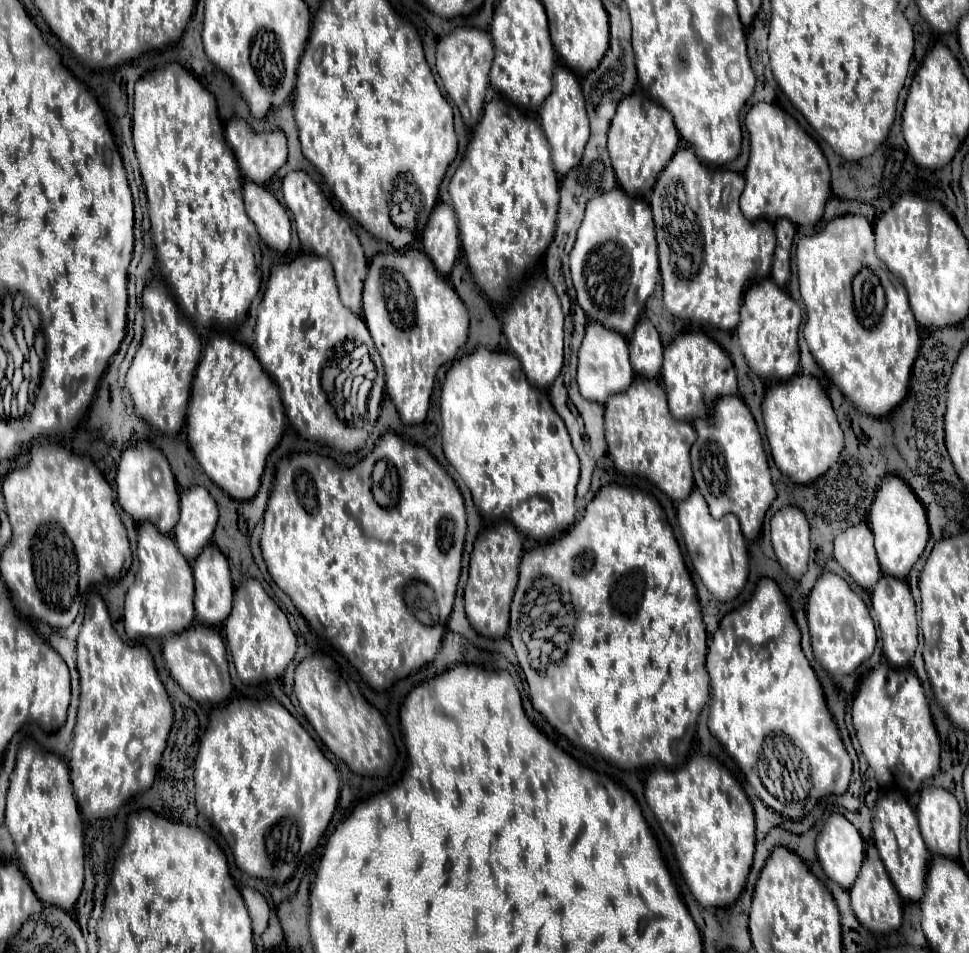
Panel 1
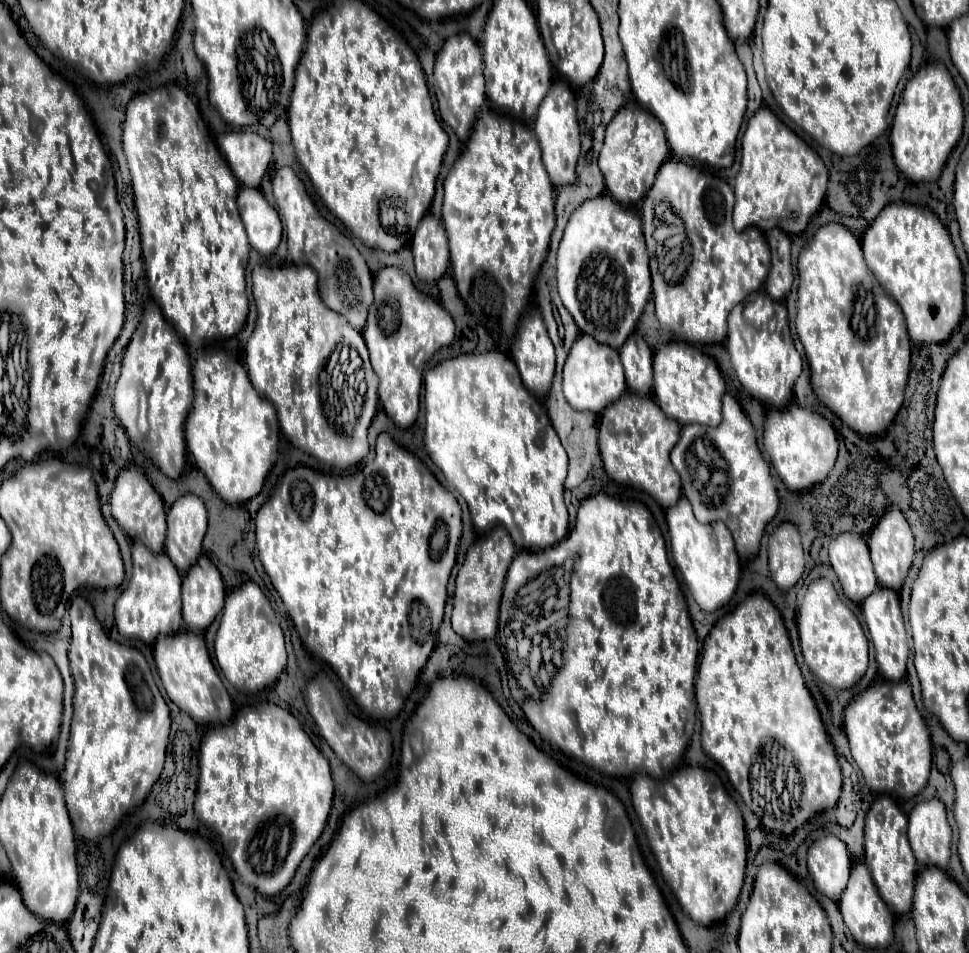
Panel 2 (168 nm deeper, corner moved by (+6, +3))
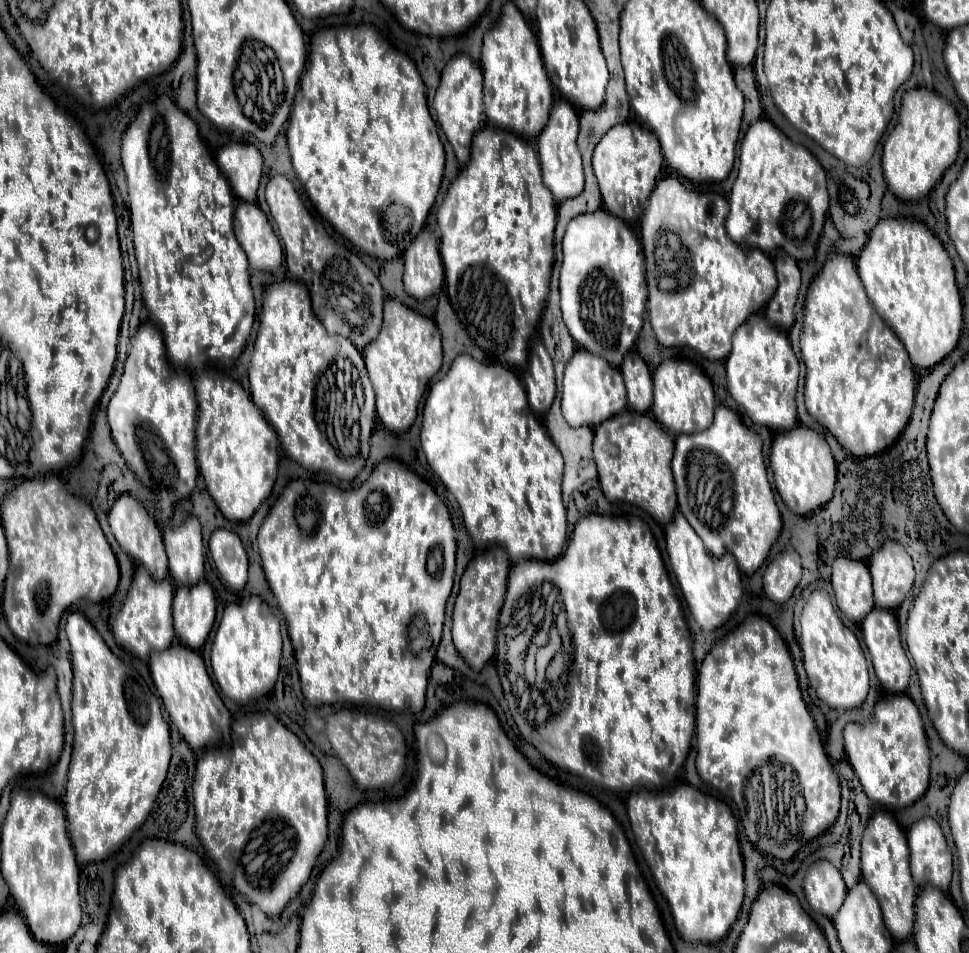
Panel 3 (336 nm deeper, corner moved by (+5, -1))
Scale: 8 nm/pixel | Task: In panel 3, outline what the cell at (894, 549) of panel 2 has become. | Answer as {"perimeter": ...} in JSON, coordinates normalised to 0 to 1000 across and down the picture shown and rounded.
{"perimeter":[[[915,567],[915,571],[911,571],[903,583],[899,583],[897,600],[901,607],[903,638],[920,642],[926,640],[936,627],[944,609],[944,598],[932,571]]]}

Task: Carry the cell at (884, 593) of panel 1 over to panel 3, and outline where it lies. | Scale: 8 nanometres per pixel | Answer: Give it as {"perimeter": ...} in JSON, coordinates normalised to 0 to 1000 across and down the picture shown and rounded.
{"perimeter":[[[903,638],[895,644],[895,651],[891,651],[889,661],[891,661],[891,672],[897,680],[899,695],[901,695],[901,701],[903,701],[903,707],[905,707],[909,720],[920,728],[932,728],[936,724],[936,718],[938,718],[940,697],[938,697],[938,693],[934,688],[934,682],[930,678],[928,657],[926,657],[924,644],[922,642],[907,642]]]}

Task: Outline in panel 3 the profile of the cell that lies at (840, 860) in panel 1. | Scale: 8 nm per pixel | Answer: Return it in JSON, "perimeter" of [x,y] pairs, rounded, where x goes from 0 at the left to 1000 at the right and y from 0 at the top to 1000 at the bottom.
{"perimeter":[[[845,902],[835,909],[829,923],[829,934],[837,955],[853,963],[862,961],[862,957],[868,953],[874,938],[866,913],[853,902]]]}

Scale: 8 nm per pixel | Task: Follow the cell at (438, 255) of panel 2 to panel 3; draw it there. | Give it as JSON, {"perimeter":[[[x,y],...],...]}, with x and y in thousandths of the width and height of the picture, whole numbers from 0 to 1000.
{"perimeter":[[[437,241],[418,262],[418,306],[437,317],[457,300],[457,275],[453,269],[453,254],[443,241]]]}

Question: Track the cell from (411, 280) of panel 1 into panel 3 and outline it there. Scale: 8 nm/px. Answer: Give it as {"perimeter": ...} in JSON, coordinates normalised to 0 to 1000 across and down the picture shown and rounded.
{"perimeter":[[[397,315],[397,334],[387,359],[375,367],[375,378],[389,418],[389,437],[404,453],[418,453],[430,437],[432,420],[445,395],[455,386],[455,350],[445,334],[422,325],[412,315]]]}

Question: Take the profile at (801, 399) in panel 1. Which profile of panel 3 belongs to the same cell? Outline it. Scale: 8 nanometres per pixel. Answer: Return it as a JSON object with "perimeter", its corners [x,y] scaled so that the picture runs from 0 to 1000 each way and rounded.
{"perimeter":[[[822,447],[816,453],[802,455],[796,468],[796,491],[800,499],[800,512],[810,531],[825,541],[833,541],[851,531],[862,514],[864,491],[856,466],[847,455],[837,449]]]}

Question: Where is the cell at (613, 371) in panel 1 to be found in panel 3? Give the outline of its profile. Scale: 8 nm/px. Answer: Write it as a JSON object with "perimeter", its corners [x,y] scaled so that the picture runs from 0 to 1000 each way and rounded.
{"perimeter":[[[598,365],[583,384],[579,428],[581,428],[583,441],[591,449],[598,449],[598,447],[614,449],[622,441],[637,437],[639,432],[643,432],[647,428],[645,405],[643,405],[643,397],[639,395],[639,388],[631,386],[620,374],[602,369],[602,365]]]}

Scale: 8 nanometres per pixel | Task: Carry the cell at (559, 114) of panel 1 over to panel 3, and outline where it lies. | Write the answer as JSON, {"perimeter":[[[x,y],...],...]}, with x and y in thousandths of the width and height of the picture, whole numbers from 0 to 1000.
{"perimeter":[[[575,105],[569,115],[564,134],[560,134],[554,147],[554,162],[556,162],[560,193],[571,201],[571,208],[575,214],[579,214],[581,210],[593,208],[602,201],[602,174],[600,174],[595,149],[593,149],[595,139],[598,139],[598,122],[593,113],[585,109],[585,105]]]}

